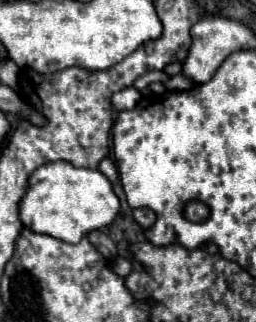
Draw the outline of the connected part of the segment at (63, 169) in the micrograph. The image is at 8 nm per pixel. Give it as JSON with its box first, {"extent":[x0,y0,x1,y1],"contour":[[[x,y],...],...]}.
{"extent":[19,162,119,244],"contour":[[[51,162],[39,166],[27,182],[25,196],[19,202],[19,218],[25,228],[77,244],[87,232],[109,226],[119,212],[119,198],[111,182],[99,170],[77,168],[69,162]]]}

